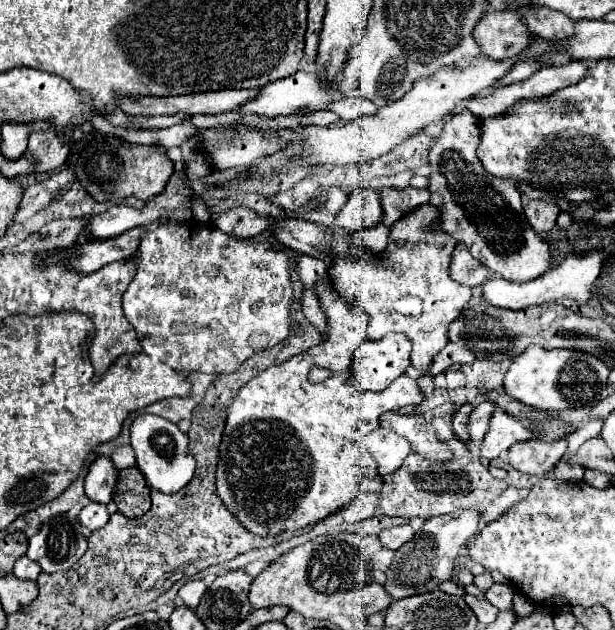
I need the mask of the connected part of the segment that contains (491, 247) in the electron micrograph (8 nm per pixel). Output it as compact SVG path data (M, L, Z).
M461 111L447 119L437 143L429 151L431 205L441 211L441 227L459 243L465 243L471 255L493 275L513 283L533 281L551 269L549 245L525 221L515 181L491 177L483 171L475 155L477 145L479 119L473 113Z

